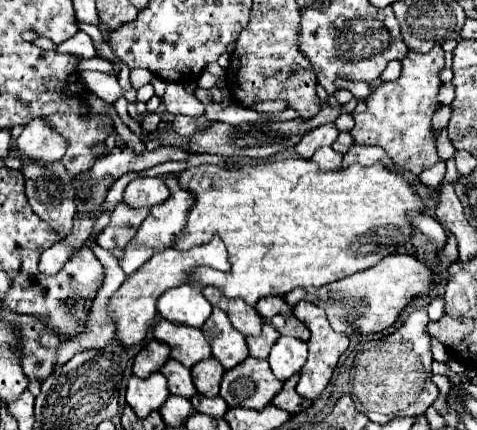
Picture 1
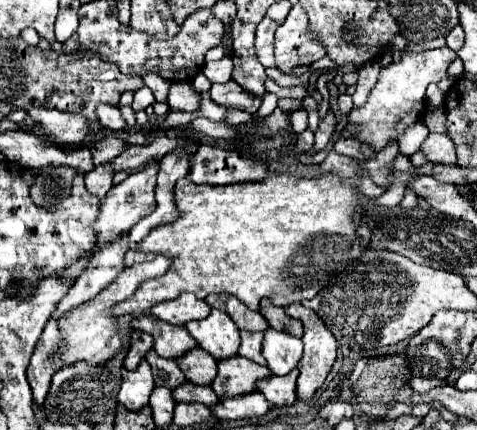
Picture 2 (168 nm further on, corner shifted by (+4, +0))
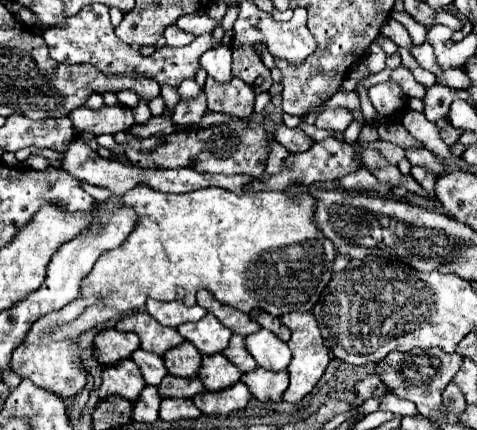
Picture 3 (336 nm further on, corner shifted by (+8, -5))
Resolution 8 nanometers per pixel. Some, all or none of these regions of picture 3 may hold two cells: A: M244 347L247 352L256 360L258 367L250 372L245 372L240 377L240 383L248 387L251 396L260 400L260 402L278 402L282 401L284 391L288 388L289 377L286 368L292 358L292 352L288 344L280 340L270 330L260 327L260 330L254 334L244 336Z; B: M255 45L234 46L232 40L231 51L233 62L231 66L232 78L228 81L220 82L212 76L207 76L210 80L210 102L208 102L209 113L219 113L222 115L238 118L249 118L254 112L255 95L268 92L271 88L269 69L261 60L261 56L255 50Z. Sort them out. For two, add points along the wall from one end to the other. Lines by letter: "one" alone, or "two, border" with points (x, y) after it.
A: two, border (258, 367), (264, 367), (273, 371), (285, 371)
B: two, border (232, 77), (241, 79), (255, 94)

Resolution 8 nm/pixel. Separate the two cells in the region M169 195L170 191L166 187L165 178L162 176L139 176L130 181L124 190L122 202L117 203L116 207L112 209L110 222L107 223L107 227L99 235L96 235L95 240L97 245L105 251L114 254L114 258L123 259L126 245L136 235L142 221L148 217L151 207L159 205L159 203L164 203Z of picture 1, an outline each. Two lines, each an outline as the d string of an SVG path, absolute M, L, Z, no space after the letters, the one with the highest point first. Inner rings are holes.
M139 176L128 183L122 202L133 208L151 208L164 203L169 195L164 177Z
M123 202L117 203L112 209L107 227L95 237L97 245L114 254L114 258L123 259L126 245L134 238L150 210L151 208L133 208Z

